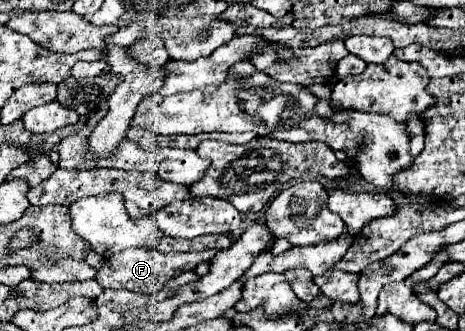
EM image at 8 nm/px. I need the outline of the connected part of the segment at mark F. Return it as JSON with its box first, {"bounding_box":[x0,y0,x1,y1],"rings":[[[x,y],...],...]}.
{"bounding_box":[95,247,215,295],"rings":[[[133,247],[133,249],[125,249],[121,253],[111,255],[109,259],[105,259],[103,267],[97,271],[95,281],[99,285],[103,285],[103,289],[129,289],[129,291],[137,291],[137,293],[147,293],[147,295],[155,295],[157,291],[163,289],[163,285],[173,279],[175,275],[181,275],[185,271],[195,271],[195,267],[201,261],[211,261],[215,253],[159,253],[147,247]]]}

